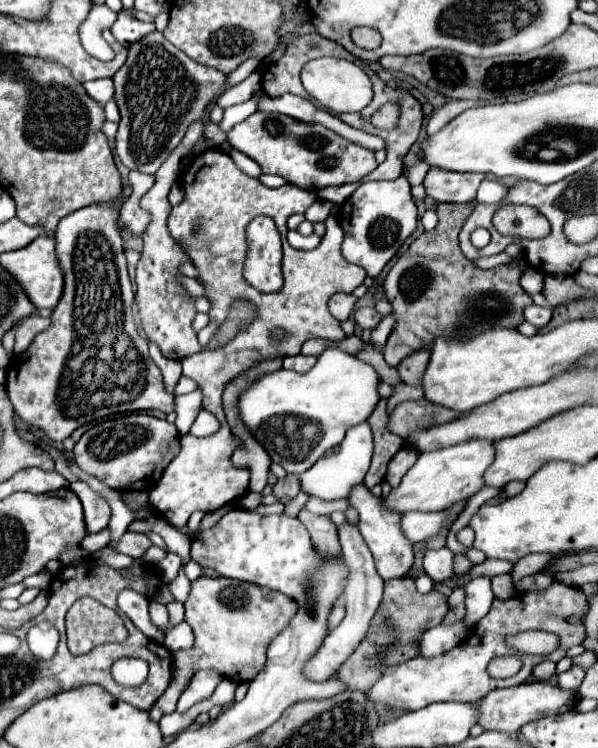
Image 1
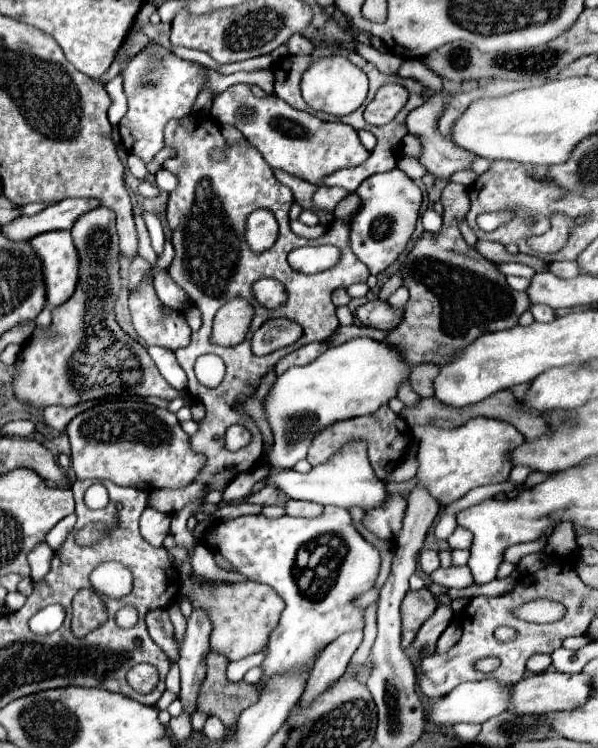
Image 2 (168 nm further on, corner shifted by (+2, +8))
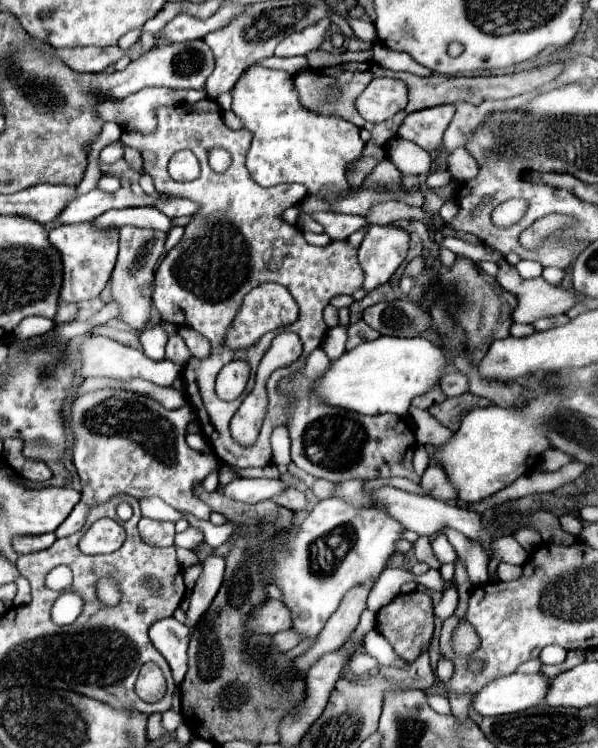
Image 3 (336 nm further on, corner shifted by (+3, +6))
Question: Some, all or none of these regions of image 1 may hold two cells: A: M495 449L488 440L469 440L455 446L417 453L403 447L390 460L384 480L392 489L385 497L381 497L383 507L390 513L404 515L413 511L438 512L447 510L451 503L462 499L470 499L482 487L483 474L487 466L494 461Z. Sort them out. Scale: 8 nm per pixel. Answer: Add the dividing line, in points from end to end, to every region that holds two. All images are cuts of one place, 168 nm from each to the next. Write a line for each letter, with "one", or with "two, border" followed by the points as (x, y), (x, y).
A: two, border (419, 454), (398, 483), (392, 487)

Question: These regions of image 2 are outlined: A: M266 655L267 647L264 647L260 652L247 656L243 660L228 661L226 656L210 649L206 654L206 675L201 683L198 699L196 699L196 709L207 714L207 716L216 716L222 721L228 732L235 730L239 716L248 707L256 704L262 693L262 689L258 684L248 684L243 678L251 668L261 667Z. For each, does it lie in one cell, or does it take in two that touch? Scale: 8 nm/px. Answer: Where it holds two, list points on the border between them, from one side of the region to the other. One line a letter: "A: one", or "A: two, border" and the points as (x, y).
A: two, border (229, 661), (226, 667), (226, 676), (232, 681), (242, 679)

